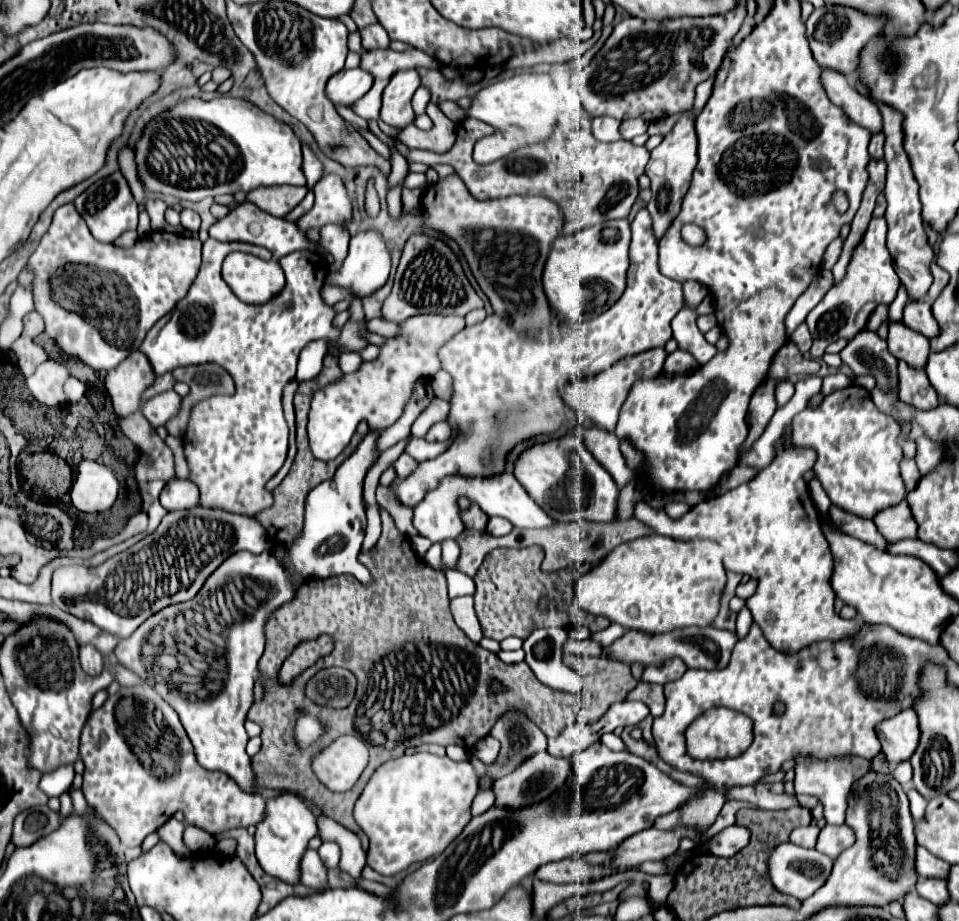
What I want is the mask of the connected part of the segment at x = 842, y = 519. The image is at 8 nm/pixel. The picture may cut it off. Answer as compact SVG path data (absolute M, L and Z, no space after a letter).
M831 506L829 508L829 514L833 518L833 522L849 536L861 540L861 542L867 542L867 544L873 544L877 550L885 552L887 550L887 542L883 540L883 536L879 534L879 530L875 528L875 522L873 520L867 520L867 518L861 518L861 516L855 516L851 512L843 512L841 508L835 508Z

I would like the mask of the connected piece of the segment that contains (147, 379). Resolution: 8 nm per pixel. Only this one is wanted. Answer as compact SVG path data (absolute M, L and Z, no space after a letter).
M139 350L131 352L127 360L123 360L115 370L111 370L105 378L105 388L111 394L117 416L123 418L137 412L143 392L153 386L155 378L157 376L147 356Z

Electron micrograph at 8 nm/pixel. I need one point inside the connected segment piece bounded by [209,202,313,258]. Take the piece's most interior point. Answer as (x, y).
(246, 223)

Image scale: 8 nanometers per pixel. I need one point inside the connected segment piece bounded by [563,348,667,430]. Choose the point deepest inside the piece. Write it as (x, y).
(600, 398)

